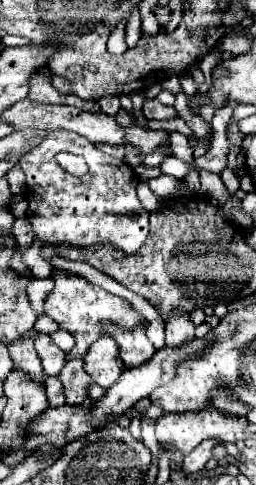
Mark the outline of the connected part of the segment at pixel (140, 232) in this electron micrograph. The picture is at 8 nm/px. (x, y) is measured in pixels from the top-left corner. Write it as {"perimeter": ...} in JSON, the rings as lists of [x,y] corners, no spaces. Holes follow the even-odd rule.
{"perimeter":[[[57,129],[51,131],[33,151],[23,155],[19,165],[27,177],[27,219],[33,225],[35,239],[43,243],[41,257],[47,263],[61,257],[57,247],[63,243],[75,247],[109,243],[125,255],[135,255],[145,243],[149,231],[149,211],[145,211],[137,199],[139,177],[125,161],[115,163],[111,161],[111,155],[99,151],[95,144],[81,135]],[[61,151],[81,155],[89,165],[89,173],[83,177],[69,175],[55,161],[55,155]],[[131,213],[137,213],[139,219],[129,219]]]}

